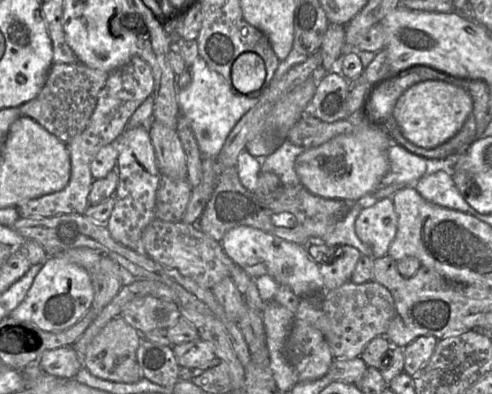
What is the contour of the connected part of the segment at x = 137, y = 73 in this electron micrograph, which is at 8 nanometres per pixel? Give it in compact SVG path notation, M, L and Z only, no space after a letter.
M138 55L132 57L121 67L111 71L99 92L94 112L85 130L66 144L70 154L71 174L67 186L52 194L29 200L17 206L21 218L50 218L64 214L84 214L89 203L89 193L94 178L90 164L98 151L120 136L135 110L154 91L154 79L150 66Z

